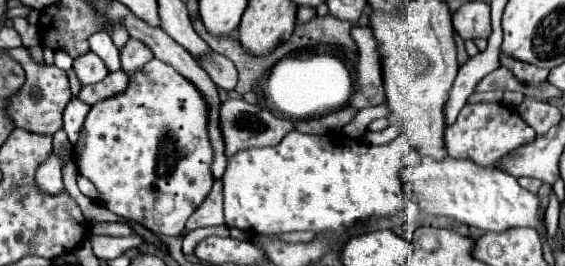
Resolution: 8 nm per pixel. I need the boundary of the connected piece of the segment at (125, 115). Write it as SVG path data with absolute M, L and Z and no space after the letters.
M158 59L148 61L132 79L130 87L126 89L128 93L122 93L118 97L100 101L96 105L92 105L86 121L84 121L84 129L86 129L86 143L80 155L80 175L88 177L96 189L98 189L98 197L104 203L106 209L110 209L116 215L122 215L126 219L132 219L140 225L144 225L146 229L150 229L152 233L162 233L162 235L180 235L184 229L184 223L188 221L188 217L198 209L198 205L208 197L208 193L212 191L212 143L208 141L208 101L204 101L204 95L196 89L196 85L192 85L192 81L188 81L186 77L182 77L178 71L174 71L168 63L162 63Z

